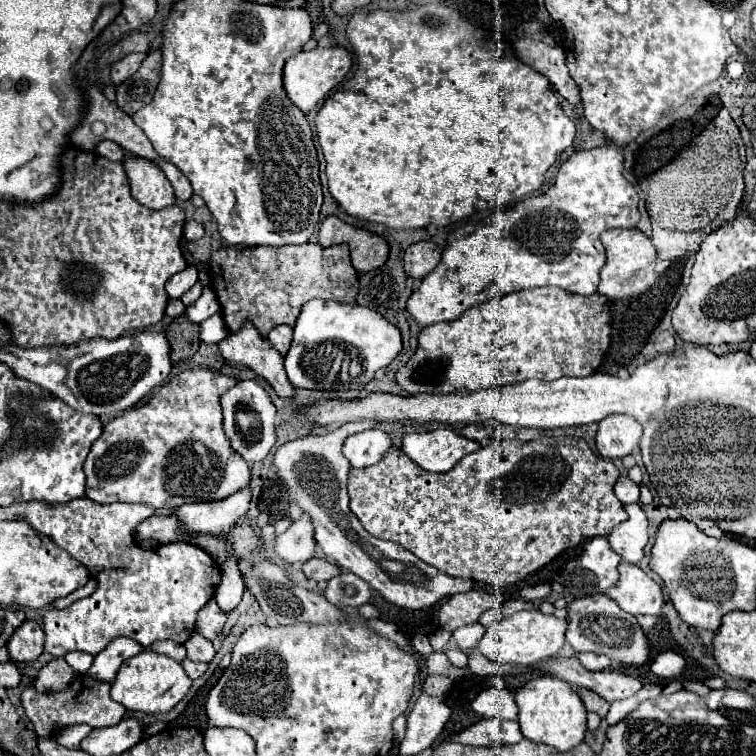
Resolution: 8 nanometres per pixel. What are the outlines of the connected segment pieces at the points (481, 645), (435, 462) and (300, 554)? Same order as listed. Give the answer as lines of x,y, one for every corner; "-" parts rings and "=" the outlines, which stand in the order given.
520,610
514,616
502,618
500,622
494,622
490,628
486,628
486,634
482,636
476,648
480,654
484,654
500,666
533,665
534,662
554,656
562,648
562,644
566,642
566,626
568,622
564,618
546,616
540,610
=
438,426
432,432
404,434
402,450
428,472
446,472
460,462
462,456
478,450
480,444
464,438
452,428
=
304,512
298,520
290,524
290,528
276,538
274,550
286,562
306,562
316,556
316,540
314,540
314,526
310,516

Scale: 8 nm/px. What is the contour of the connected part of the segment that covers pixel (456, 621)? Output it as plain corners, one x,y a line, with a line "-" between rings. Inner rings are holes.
472,591
459,595
455,594
440,608
438,622
444,630
454,632
460,626
478,622
480,614
486,610
486,608
480,608
480,606
484,606
484,602
472,600

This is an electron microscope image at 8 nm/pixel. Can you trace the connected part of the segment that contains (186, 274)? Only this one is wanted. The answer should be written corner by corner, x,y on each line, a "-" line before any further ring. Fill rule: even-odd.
194,266
184,268
182,272
174,274
168,282
166,282
166,294
170,298
180,298
186,290
190,290
190,286
194,286
194,282
198,280
198,272

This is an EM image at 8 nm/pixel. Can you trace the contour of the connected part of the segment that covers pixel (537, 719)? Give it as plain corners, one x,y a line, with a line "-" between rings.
554,676
534,678
516,692
516,702
520,708
518,722
524,738
536,744
548,744
558,752
568,752
584,742
584,734
588,730
586,708
582,706
582,700
578,698
578,694
572,690
568,682

